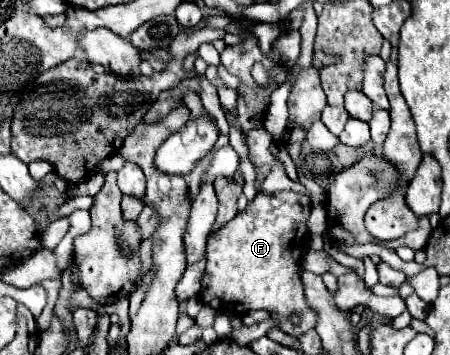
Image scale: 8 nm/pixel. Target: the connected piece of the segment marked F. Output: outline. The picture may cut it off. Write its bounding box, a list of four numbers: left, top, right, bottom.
[200,191,316,337]

